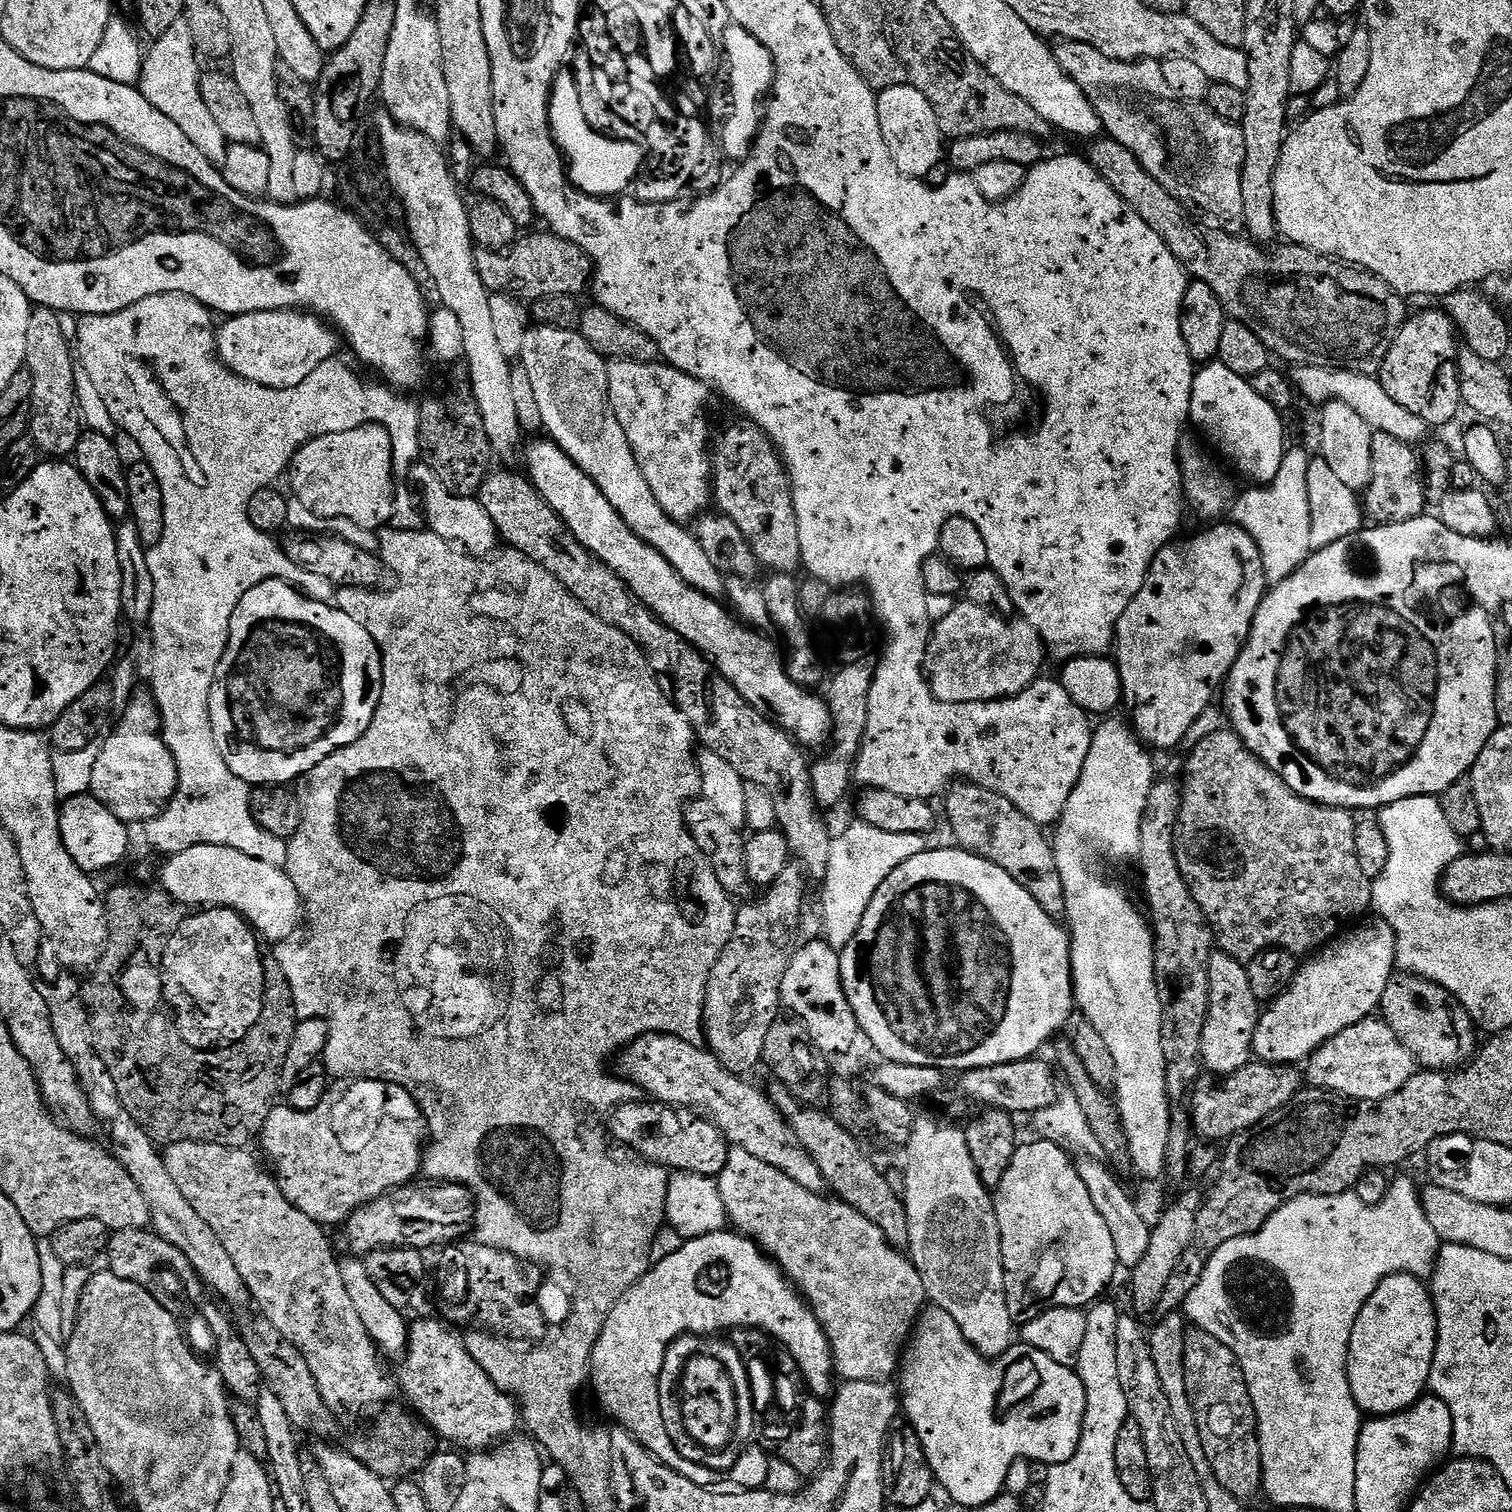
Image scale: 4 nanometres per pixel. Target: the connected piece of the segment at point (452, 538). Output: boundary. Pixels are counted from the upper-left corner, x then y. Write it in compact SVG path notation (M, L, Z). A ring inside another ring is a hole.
M418 462L412 468L410 478L424 490L424 517L429 531L448 543L462 547L471 556L486 558L497 549L499 533L493 519L475 497L452 491L426 462Z

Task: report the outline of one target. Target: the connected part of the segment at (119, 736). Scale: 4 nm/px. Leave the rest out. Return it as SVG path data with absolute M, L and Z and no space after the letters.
M148 694L134 697L125 706L116 729L110 732L103 737L98 762L94 762L90 795L106 805L125 824L147 825L172 801L178 786L174 754L170 754L161 735L160 709L156 707L156 701Z

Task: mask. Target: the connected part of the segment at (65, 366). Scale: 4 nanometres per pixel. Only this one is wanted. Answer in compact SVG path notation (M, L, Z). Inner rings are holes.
M33 307L26 329L26 370L34 378L30 439L48 458L68 458L73 455L82 435L80 408L76 404L74 352L70 340L64 337L61 317L51 308Z

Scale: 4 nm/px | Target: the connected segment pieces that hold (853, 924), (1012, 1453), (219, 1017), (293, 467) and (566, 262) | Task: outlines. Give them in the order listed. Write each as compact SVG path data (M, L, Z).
M853 822L830 846L830 866L822 881L824 887L824 932L828 944L837 950L846 947L862 926L862 918L882 882L902 862L926 850L924 836L918 834L886 834L869 824Z
M928 1306L920 1313L920 1319L912 1329L912 1335L905 1347L902 1363L898 1369L898 1388L902 1393L903 1415L908 1415L907 1423L918 1434L918 1438L922 1442L922 1450L928 1459L935 1483L939 1487L941 1484L945 1494L954 1503L961 1504L964 1510L971 1510L974 1506L986 1506L986 1502L1001 1495L1004 1492L1006 1470L1010 1470L1010 1466L1014 1466L1016 1460L1040 1460L1049 1465L1061 1464L1074 1458L1074 1454L1078 1450L1082 1422L1086 1414L1086 1390L1082 1386L1079 1374L1073 1369L1054 1362L1054 1358L1050 1358L1050 1354L1042 1354L1042 1350L1034 1350L1034 1346L1023 1342L1013 1343L1011 1348L991 1360L973 1349L972 1343L964 1337L962 1330L958 1330L958 1322L954 1322L954 1318L950 1318L950 1314L946 1314L946 1310L941 1308Z
M206 908L197 912L200 913L185 917L167 943L159 966L160 981L163 992L172 1000L171 1011L183 1040L195 1049L213 1051L244 1040L257 1024L264 1005L264 956L252 926L237 912L230 908Z
M363 424L358 426L358 430L342 430L338 434L315 436L294 454L286 480L292 483L291 495L298 502L302 502L306 510L314 510L314 514L327 520L350 518L350 522L358 522L358 526L363 528L383 529L391 521L396 507L397 481L392 471L390 434L381 424Z
M547 230L534 231L521 235L501 252L477 251L476 269L489 293L515 296L520 302L555 296L579 297L580 291L592 283L592 260L574 242L566 242L566 238Z

